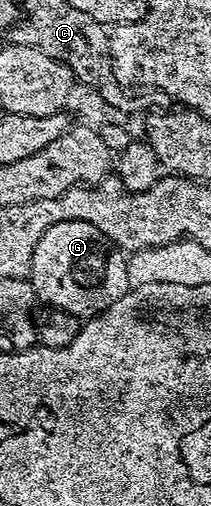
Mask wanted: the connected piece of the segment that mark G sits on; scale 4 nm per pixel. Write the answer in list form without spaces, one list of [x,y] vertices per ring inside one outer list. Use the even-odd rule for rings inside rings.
[[[77,220],[58,222],[58,226],[50,226],[50,230],[38,238],[30,279],[41,305],[66,310],[66,314],[81,318],[101,316],[118,298],[126,295],[130,287],[125,253],[106,238],[98,226]]]

